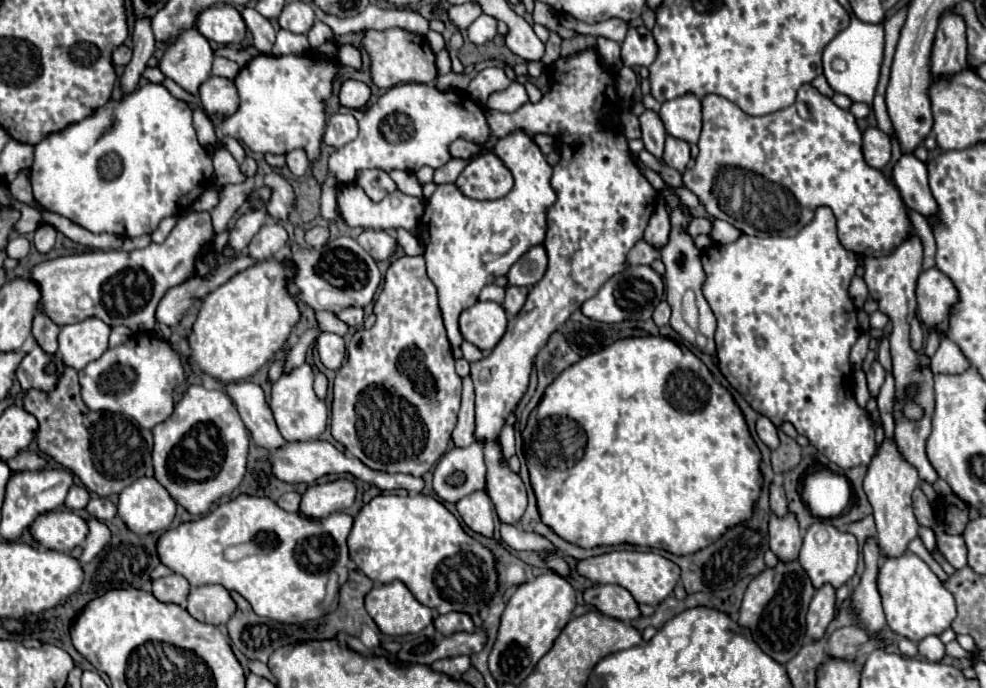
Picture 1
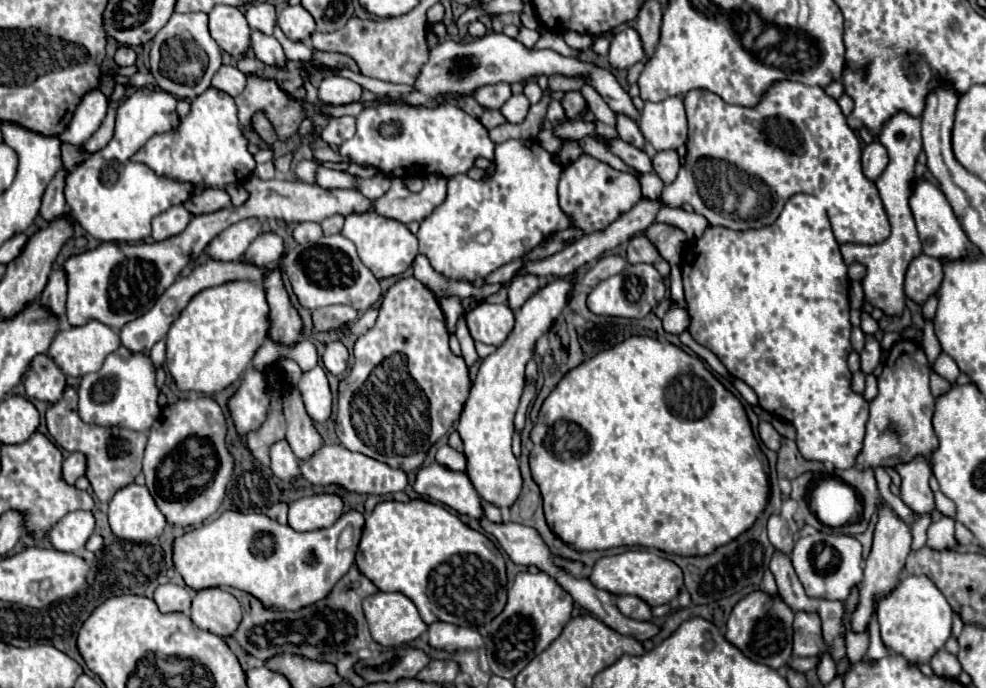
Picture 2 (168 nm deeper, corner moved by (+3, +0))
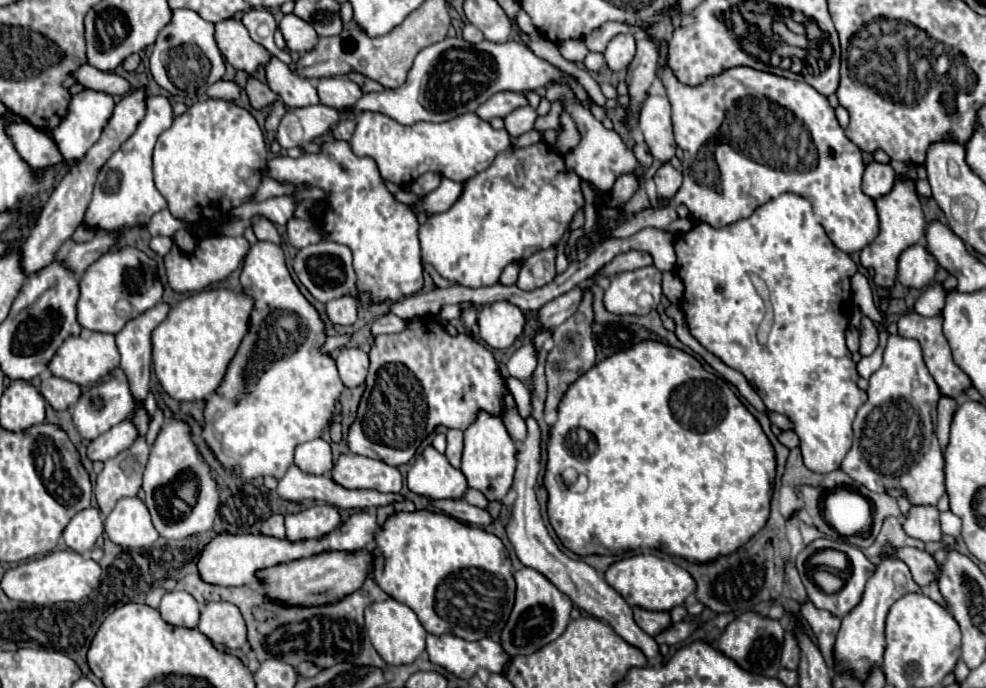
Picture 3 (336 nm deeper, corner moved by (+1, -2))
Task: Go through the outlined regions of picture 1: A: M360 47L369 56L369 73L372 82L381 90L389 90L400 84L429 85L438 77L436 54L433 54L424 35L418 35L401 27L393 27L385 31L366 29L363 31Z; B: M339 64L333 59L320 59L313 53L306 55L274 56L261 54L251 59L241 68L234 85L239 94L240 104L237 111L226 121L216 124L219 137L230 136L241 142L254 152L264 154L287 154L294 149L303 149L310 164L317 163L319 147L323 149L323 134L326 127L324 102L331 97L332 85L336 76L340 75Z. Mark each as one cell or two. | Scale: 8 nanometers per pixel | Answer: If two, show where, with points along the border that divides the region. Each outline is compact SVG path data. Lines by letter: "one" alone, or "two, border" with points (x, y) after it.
A: one
B: one

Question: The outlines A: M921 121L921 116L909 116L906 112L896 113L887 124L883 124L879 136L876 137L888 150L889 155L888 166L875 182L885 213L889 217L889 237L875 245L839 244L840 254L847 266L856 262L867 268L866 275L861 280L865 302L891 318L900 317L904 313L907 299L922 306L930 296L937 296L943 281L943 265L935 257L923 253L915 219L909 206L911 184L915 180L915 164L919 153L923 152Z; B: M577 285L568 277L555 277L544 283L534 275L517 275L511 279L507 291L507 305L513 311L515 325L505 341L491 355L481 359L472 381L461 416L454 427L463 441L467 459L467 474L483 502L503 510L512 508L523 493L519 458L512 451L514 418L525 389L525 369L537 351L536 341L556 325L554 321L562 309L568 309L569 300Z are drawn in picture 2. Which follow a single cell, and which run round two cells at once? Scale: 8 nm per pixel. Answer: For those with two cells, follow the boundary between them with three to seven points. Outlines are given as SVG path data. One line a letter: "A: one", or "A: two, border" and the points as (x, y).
A: two, border (922, 253), (905, 270), (903, 290), (904, 295), (908, 298)
B: two, border (542, 282), (528, 298), (513, 312)

